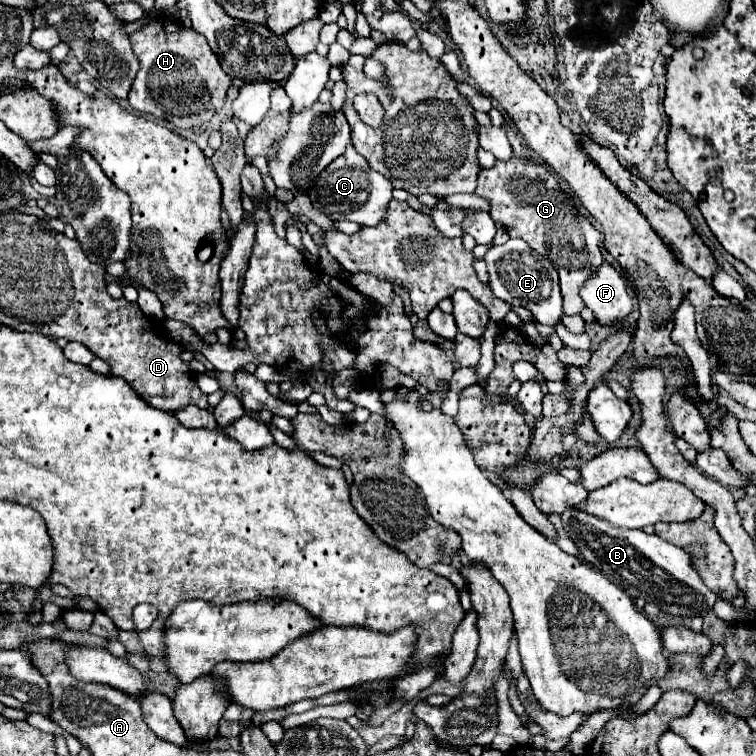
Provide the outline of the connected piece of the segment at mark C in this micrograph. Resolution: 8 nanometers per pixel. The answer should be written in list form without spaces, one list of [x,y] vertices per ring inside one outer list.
[[[348,144],[346,152],[338,156],[332,164],[328,164],[326,170],[316,178],[308,196],[312,200],[312,206],[328,216],[350,220],[362,226],[378,226],[386,218],[386,208],[392,200],[392,190],[392,182],[382,174],[374,172],[368,166],[366,158],[360,156],[352,144]]]

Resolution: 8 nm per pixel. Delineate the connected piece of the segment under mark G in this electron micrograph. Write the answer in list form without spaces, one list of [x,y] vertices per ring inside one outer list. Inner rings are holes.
[[[512,156],[506,162],[496,160],[490,170],[480,170],[476,194],[490,202],[492,218],[502,222],[510,236],[520,236],[536,252],[550,252],[548,258],[560,276],[564,312],[578,314],[584,308],[578,294],[580,284],[604,262],[604,258],[600,252],[600,232],[576,208],[572,196],[562,190],[560,180],[534,158]]]

